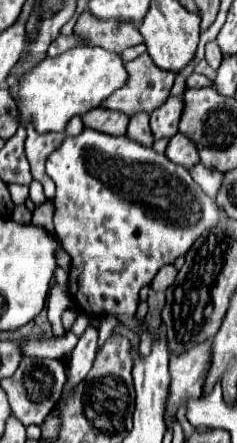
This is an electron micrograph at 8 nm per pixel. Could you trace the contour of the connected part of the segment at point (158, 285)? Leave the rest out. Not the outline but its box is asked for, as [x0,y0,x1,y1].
[152,265,176,291]

